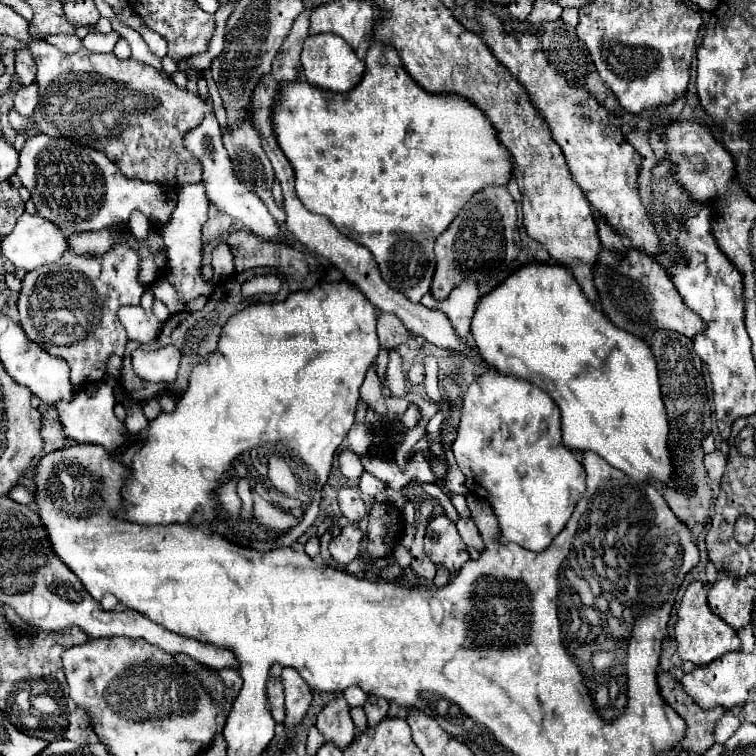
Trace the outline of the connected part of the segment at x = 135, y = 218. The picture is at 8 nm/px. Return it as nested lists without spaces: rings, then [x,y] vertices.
[[[133,212],[131,214],[131,218],[129,218],[129,228],[131,228],[131,232],[139,238],[139,240],[145,240],[147,236],[149,236],[149,230],[151,230],[151,226],[149,226],[149,220],[141,214],[141,212]]]

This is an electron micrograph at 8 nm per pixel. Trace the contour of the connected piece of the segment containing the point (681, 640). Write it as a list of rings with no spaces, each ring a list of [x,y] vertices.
[[[691,582],[687,586],[685,594],[683,594],[681,604],[679,604],[677,624],[675,624],[677,654],[679,654],[681,660],[683,660],[683,654],[685,654],[685,662],[693,662],[695,666],[703,666],[703,664],[709,664],[709,662],[717,660],[719,656],[723,656],[727,652],[735,651],[731,648],[731,642],[739,642],[737,632],[731,626],[723,624],[723,620],[713,620],[713,618],[717,618],[717,616],[707,608],[705,586],[701,582]]]

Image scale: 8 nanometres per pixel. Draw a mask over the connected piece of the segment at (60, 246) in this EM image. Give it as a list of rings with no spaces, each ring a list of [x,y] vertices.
[[[23,212],[23,216],[15,224],[15,230],[9,236],[5,236],[1,242],[1,256],[23,270],[35,270],[43,264],[53,264],[67,250],[69,250],[69,242],[63,230],[57,228],[47,218],[41,218],[39,214],[29,214],[29,212]]]

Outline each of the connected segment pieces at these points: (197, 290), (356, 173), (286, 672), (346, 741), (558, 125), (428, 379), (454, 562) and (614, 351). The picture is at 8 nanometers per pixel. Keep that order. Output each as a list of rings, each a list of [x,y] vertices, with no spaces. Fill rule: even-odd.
[[[205,182],[197,184],[185,184],[177,190],[179,202],[175,212],[171,214],[171,222],[161,228],[161,236],[167,246],[167,258],[169,258],[169,272],[167,280],[169,284],[175,284],[175,288],[181,292],[181,296],[189,302],[193,298],[209,298],[213,294],[215,282],[205,280],[201,274],[201,252],[203,252],[203,240],[201,240],[201,228],[207,222],[207,210],[209,200],[205,192]]]
[[[371,42],[365,66],[367,66],[367,70],[365,70],[363,82],[359,86],[355,86],[351,92],[347,92],[347,94],[331,94],[331,92],[319,90],[319,88],[315,88],[315,86],[311,86],[307,82],[285,84],[281,88],[279,100],[273,106],[273,126],[275,126],[275,132],[277,132],[279,146],[289,156],[289,162],[293,166],[293,170],[295,170],[297,196],[307,206],[307,210],[313,212],[313,214],[321,214],[321,216],[329,218],[331,224],[343,236],[347,236],[347,238],[355,240],[357,244],[369,248],[373,252],[375,260],[379,262],[381,276],[387,280],[387,284],[391,284],[391,288],[399,290],[399,292],[403,292],[411,302],[419,302],[431,290],[431,280],[433,280],[433,272],[435,272],[433,246],[435,246],[437,236],[447,230],[447,226],[457,218],[457,214],[473,198],[473,194],[483,192],[489,186],[507,186],[507,182],[513,178],[513,162],[511,162],[509,150],[499,142],[497,130],[491,124],[491,120],[475,104],[471,104],[471,100],[467,100],[463,96],[453,96],[453,94],[431,94],[431,92],[425,92],[401,68],[401,60],[399,60],[399,54],[397,54],[395,48],[383,46],[379,42]],[[381,56],[385,56],[385,60],[387,60],[385,64],[379,62]]]
[[[283,668],[281,672],[281,682],[283,682],[283,692],[285,692],[285,708],[287,708],[287,718],[285,718],[285,728],[293,730],[305,716],[309,702],[311,702],[311,688],[305,684],[305,680],[295,672],[295,668]]]
[[[335,698],[317,716],[319,732],[325,736],[327,742],[339,744],[339,748],[347,748],[355,738],[355,724],[349,710],[351,706],[345,698]]]
[[[489,10],[477,12],[475,20],[483,28],[483,39],[493,56],[519,78],[533,104],[551,126],[553,140],[563,148],[571,176],[581,186],[591,208],[599,212],[615,232],[629,236],[635,250],[659,256],[661,244],[639,196],[637,176],[641,170],[641,158],[625,140],[619,118],[607,112],[585,86],[573,86],[567,76],[549,62],[537,36],[531,32],[507,32],[503,20]]]
[[[428,356],[424,360],[425,381],[424,386],[429,399],[436,404],[443,402],[438,386],[438,365],[437,360],[433,356]]]
[[[445,514],[435,516],[427,526],[425,554],[433,564],[445,566],[451,574],[459,572],[461,566],[469,560],[467,546],[463,544],[455,522],[451,522]]]
[[[527,264],[513,272],[501,286],[479,300],[471,336],[479,358],[491,368],[523,378],[545,390],[561,410],[563,444],[571,450],[591,450],[637,482],[663,484],[679,490],[673,480],[669,452],[669,420],[661,398],[657,362],[641,338],[617,328],[583,294],[571,270],[559,264]]]

